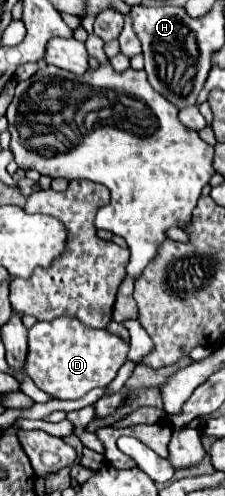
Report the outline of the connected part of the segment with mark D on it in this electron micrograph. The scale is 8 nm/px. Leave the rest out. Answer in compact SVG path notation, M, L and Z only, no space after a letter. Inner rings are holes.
M56 317L56 321L36 323L28 331L28 355L24 373L38 389L54 399L80 399L96 387L106 387L126 361L130 345L106 329L92 329L76 317Z

